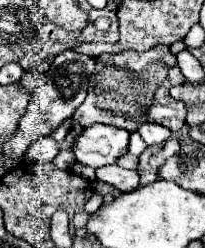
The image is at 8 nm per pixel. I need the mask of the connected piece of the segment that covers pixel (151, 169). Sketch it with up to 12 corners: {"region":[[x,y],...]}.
{"region":[[177,139],[149,147],[139,157],[141,185],[159,179],[159,167],[179,153]]}

